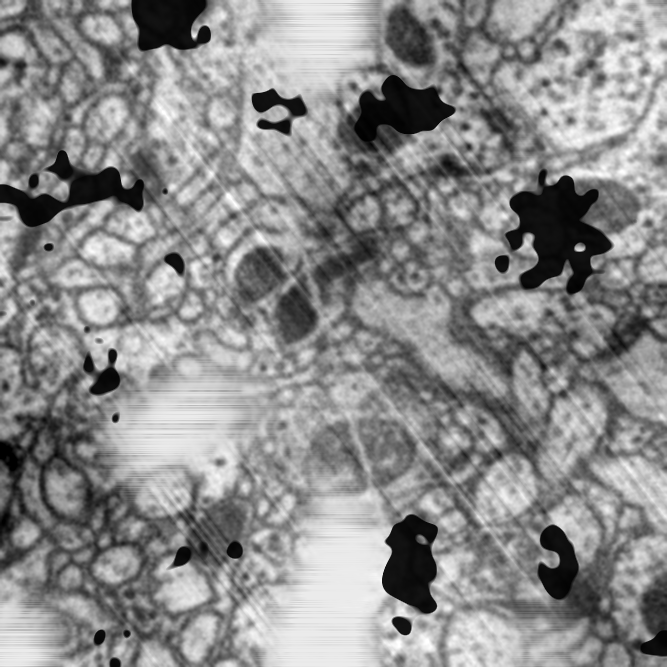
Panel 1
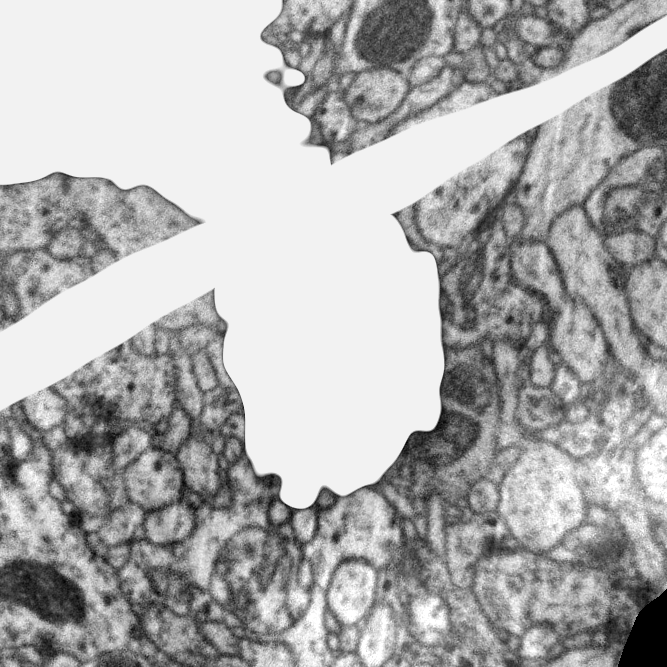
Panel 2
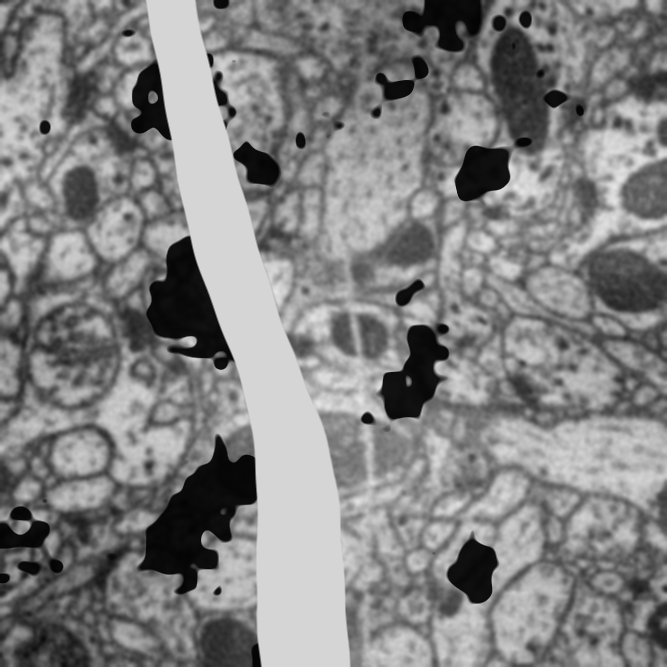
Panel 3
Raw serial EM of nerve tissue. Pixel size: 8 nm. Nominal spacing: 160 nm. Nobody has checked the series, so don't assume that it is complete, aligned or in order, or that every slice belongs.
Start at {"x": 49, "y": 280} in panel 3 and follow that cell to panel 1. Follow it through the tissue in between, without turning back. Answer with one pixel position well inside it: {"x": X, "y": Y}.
{"x": 101, "y": 307}

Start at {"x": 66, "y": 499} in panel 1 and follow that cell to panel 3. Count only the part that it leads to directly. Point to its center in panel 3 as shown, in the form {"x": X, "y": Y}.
{"x": 2, "y": 372}

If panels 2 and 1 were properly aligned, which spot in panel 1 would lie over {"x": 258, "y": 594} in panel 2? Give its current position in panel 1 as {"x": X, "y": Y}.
{"x": 95, "y": 422}

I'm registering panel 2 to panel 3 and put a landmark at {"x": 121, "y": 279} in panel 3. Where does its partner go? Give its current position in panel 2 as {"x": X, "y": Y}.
{"x": 213, "y": 502}

